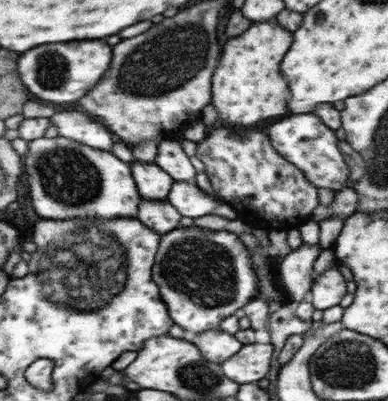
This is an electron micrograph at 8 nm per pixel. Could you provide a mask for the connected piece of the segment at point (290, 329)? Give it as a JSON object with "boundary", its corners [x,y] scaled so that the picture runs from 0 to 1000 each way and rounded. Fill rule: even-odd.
{"boundary":[[[724,761],[719,771],[691,786],[686,823],[691,825],[698,860],[709,863],[709,893],[714,893],[714,873],[729,868],[742,838],[776,835],[796,823],[802,803],[786,803],[750,781],[740,761]]]}

